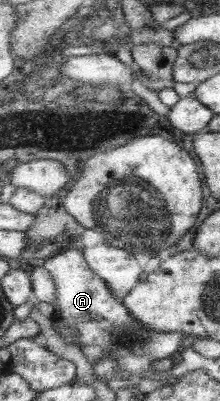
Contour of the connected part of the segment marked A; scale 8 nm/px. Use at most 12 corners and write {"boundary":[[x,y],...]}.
{"boundary":[[80,245],[43,266],[55,314],[93,364],[120,364],[112,385],[174,360],[186,334],[136,320]]}

